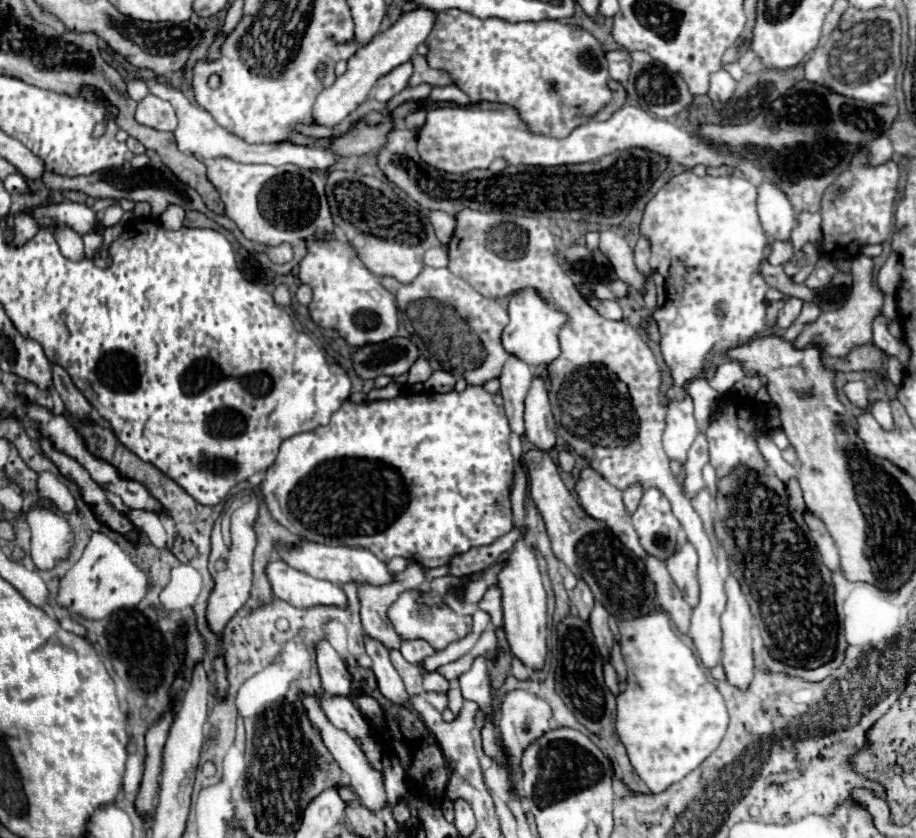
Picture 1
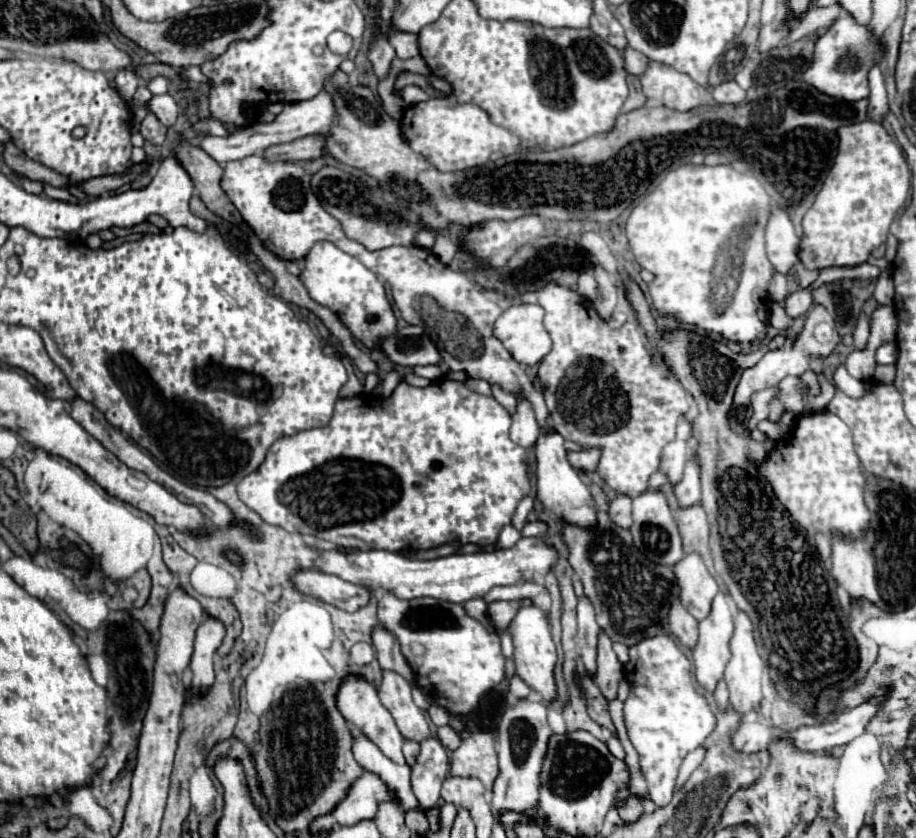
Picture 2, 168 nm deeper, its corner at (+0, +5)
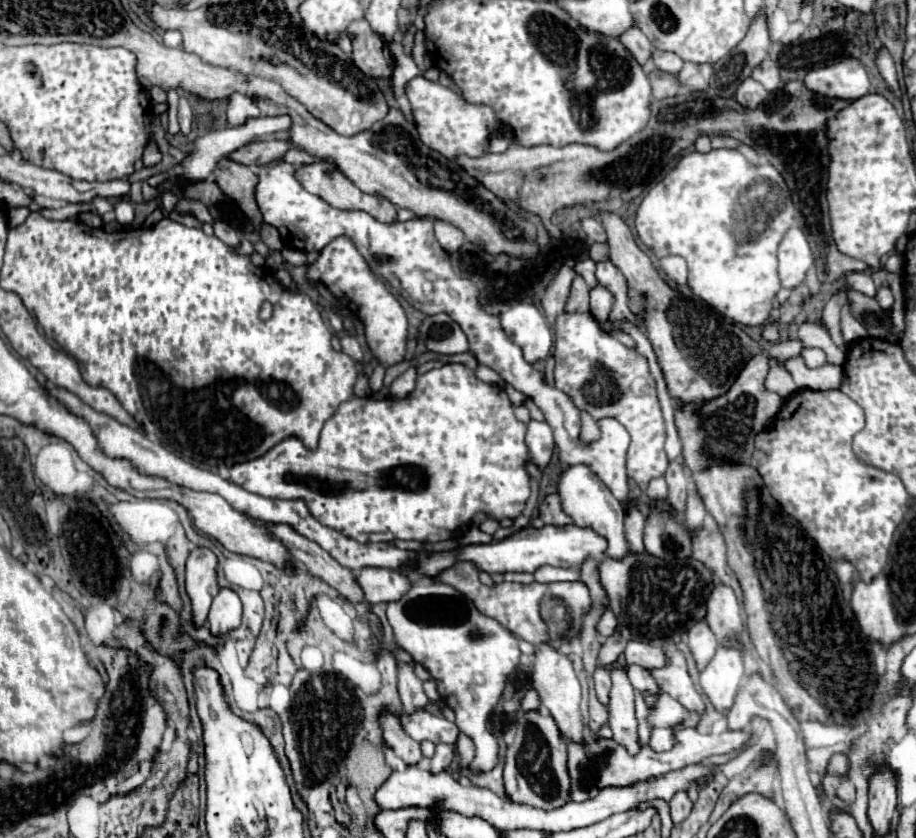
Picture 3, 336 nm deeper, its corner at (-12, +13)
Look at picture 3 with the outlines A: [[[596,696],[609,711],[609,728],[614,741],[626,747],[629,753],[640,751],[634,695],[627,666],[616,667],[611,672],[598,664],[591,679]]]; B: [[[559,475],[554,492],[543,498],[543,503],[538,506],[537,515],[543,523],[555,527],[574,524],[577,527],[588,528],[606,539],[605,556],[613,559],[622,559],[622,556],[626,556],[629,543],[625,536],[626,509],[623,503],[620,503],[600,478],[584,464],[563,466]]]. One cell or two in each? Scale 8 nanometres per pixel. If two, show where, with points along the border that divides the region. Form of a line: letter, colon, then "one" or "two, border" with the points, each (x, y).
A: two, border (611, 672), (609, 689), (607, 705)
B: two, border (554, 490), (560, 500), (561, 508), (571, 518), (573, 523)

